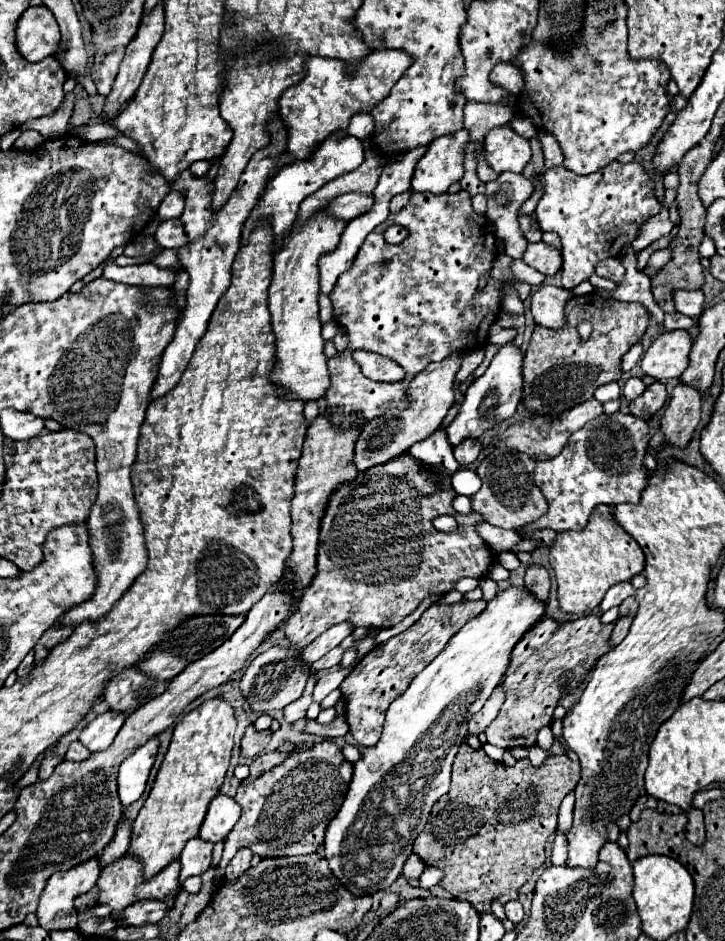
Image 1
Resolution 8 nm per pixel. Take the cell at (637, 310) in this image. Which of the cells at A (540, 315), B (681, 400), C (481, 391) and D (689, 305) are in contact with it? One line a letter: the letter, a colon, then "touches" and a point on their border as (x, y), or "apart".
A: touches (564, 318)
B: apart
C: touches (522, 376)
D: apart

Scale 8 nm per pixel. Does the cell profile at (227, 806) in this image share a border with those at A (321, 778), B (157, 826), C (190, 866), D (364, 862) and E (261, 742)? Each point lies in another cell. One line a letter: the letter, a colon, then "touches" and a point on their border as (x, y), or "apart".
A: touches (237, 820)
B: touches (205, 814)
C: touches (205, 840)
D: apart
E: apart

